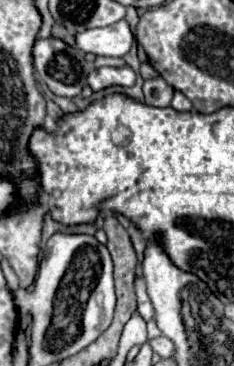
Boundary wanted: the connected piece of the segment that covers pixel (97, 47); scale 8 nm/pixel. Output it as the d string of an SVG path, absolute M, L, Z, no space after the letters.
M126 19L100 29L88 29L76 35L76 47L106 57L124 57L134 45L134 33Z

